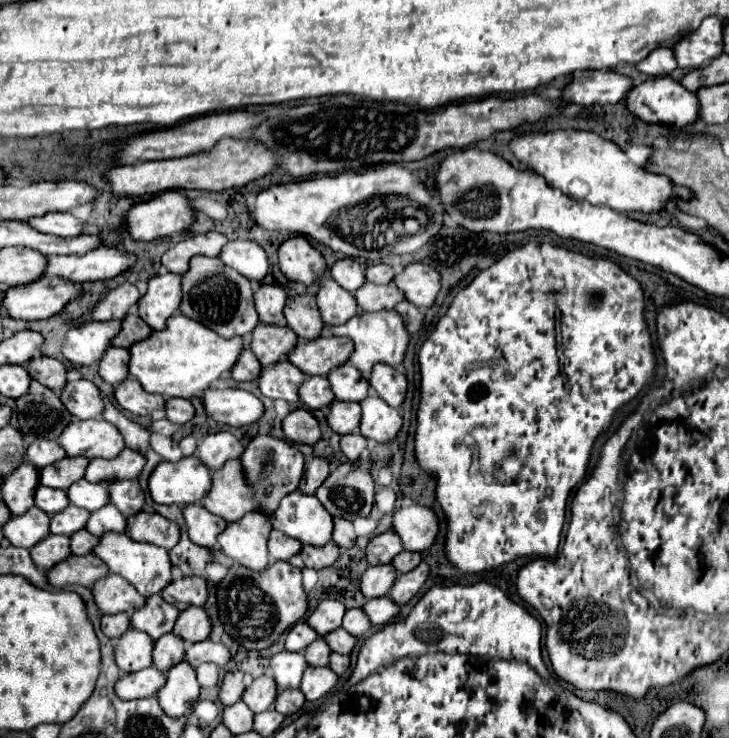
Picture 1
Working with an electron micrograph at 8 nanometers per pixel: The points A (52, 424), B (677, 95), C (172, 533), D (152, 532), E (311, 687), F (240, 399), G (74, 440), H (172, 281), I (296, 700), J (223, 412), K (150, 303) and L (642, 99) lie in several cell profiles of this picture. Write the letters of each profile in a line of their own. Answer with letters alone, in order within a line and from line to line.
A
B L
C D
E
F J
G
H K
I

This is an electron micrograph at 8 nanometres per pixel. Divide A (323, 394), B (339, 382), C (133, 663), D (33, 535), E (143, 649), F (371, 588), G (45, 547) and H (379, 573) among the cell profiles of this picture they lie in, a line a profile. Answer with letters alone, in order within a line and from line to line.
A
B
C E
D
F H
G

